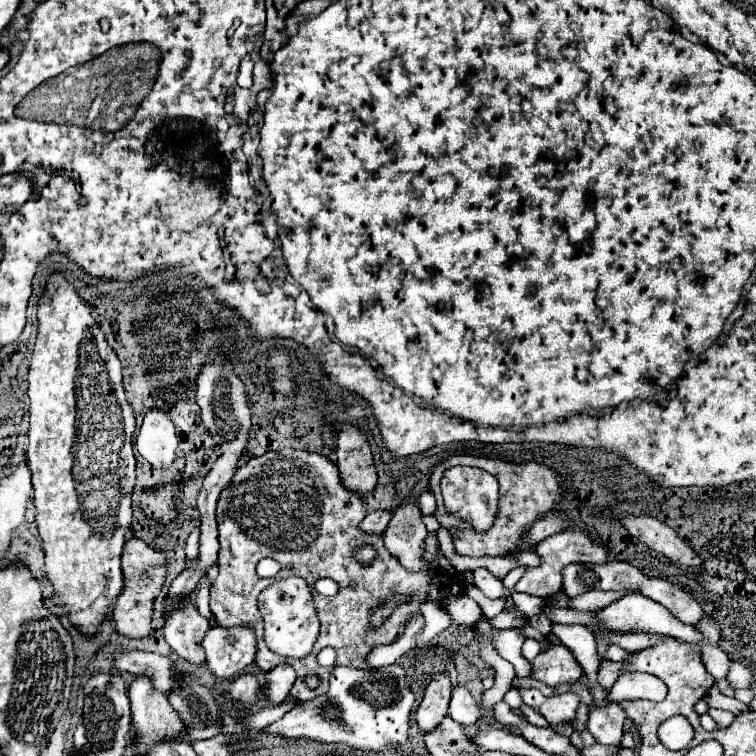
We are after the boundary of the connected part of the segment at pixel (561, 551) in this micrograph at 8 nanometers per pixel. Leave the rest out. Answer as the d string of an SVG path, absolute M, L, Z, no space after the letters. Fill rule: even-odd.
M561 531L557 535L551 535L535 547L535 553L541 557L541 563L537 567L527 567L525 573L521 575L519 583L515 585L515 589L530 596L541 597L541 599L551 599L555 593L559 593L561 583L563 583L561 571L565 569L565 565L571 565L571 563L599 563L599 565L603 565L609 561L607 549L597 545L595 541L591 541L581 531Z

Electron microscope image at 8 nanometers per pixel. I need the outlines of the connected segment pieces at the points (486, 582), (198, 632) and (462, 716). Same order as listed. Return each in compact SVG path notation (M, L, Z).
M477 569L477 571L473 571L473 577L475 577L475 585L477 585L489 599L509 597L509 595L505 595L503 583L499 583L499 580L489 573L487 569Z
M185 599L183 603L177 605L175 611L171 611L165 617L165 641L169 647L187 663L193 665L203 665L205 663L205 653L201 647L201 641L205 633L209 631L209 621L199 615L199 611L193 607L191 599Z
M455 687L453 697L449 703L449 717L461 725L477 725L487 715L481 711L481 705L471 697L465 687Z

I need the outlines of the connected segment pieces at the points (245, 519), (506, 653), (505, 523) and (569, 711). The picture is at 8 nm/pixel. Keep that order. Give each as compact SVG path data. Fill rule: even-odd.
M297 449L269 451L261 457L251 457L237 469L237 475L233 475L231 481L233 483L221 491L217 503L221 547L217 559L219 575L211 587L211 613L221 627L255 627L257 623L255 633L259 639L259 651L255 663L261 671L273 669L279 663L293 665L297 671L297 681L289 692L293 701L309 701L325 695L329 689L331 669L323 669L315 661L323 647L333 647L337 651L335 667L365 667L365 655L369 655L369 651L373 651L377 645L393 643L397 639L399 627L403 627L411 617L419 613L421 603L429 601L441 605L441 595L445 595L445 603L459 597L459 579L447 575L441 567L435 567L435 555L439 551L435 535L429 535L425 545L425 561L429 563L429 573L409 573L397 559L387 553L383 535L367 535L359 529L361 519L367 515L367 505L361 495L343 487L337 465L333 465L327 457ZM363 545L373 545L377 549L375 563L369 563L369 569L355 559L355 551ZM263 557L271 557L281 563L281 577L289 577L291 573L305 577L311 589L321 577L329 577L339 583L339 593L335 597L323 597L315 593L315 603L321 619L321 635L313 647L313 653L305 659L285 659L265 647L257 595L274 579L257 577L255 565ZM393 593L405 597L409 595L413 597L413 603L397 607L379 631L369 631L371 611L383 601L391 599ZM309 671L315 671L321 677L321 685L317 689L309 689L303 681Z
M487 619L479 621L475 625L475 631L491 631L491 637L495 639L495 649L497 653L507 659L519 677L531 677L531 665L529 661L521 655L521 645L525 641L525 635L517 629L511 629L511 631L505 631L505 629L495 629L489 625Z
M457 455L457 457L451 457L447 461L443 461L433 477L431 477L431 491L437 499L437 521L449 529L449 533L453 535L453 543L455 543L455 549L457 553L461 555L469 555L469 557L485 557L485 555L509 555L509 553L517 553L519 551L519 545L521 545L521 539L523 539L523 533L535 523L537 517L541 517L543 513L547 513L559 499L561 499L561 483L559 483L559 477L557 473L553 473L551 469L547 469L545 465L539 465L539 463L525 463L525 465L517 465L517 463L505 463L501 459L487 459L489 463L489 473L497 477L499 481L499 511L495 515L495 523L491 525L491 529L487 531L465 531L465 521L461 519L455 519L453 515L449 515L445 511L445 503L443 503L443 495L441 495L441 489L439 489L439 483L443 479L443 473L449 469L449 467L455 467L455 465L471 465L471 467L481 467L483 465L483 459L487 457L473 457L473 455Z
M519 689L523 701L529 707L535 707L541 711L541 715L549 723L571 723L577 717L577 707L581 703L577 693L565 693L565 695L553 695L547 697L537 689Z

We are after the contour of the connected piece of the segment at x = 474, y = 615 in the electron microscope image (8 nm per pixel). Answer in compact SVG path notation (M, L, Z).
M466 594L461 595L461 599L457 599L457 603L449 603L449 607L443 607L449 617L461 625L461 627L472 627L481 617L483 612L479 605Z

